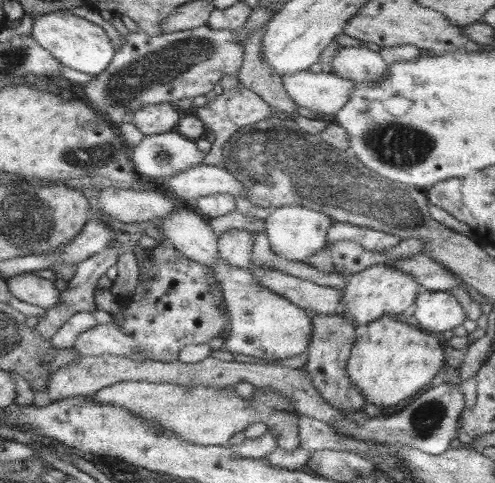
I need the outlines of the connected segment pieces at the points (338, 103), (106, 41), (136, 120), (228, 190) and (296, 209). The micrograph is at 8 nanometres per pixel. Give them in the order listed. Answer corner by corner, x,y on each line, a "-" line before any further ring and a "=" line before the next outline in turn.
301,70
300,72
293,72
292,74
283,76
281,81
283,82
288,97
296,105
304,107
314,113
320,113
326,118
333,116
346,105
346,102
352,97
352,89
354,89
355,85
353,80
342,78
328,70
323,70
319,73
=
60,8
51,13
35,19
32,34
36,40
40,41
40,44
43,44
64,65
91,74
96,78
111,68
112,61
117,55
116,48
114,48
112,38
102,26
86,18
80,18
80,16
72,16
=
175,103
150,104
136,111
132,122
144,135
166,134
176,130
183,117
=
206,163
162,180
159,185
184,200
190,207
196,206
200,196
230,194
234,198
243,198
245,194
245,186
231,172
=
284,205
271,209
270,215
264,220
267,246
272,252
286,260
300,262
324,248
327,230
333,223
326,213
300,205

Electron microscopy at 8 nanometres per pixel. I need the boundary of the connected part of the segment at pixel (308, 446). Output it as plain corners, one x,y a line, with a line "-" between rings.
299,415
298,440
300,440
300,448
310,453
322,450
366,453
364,441
354,440
344,434
336,434
330,424
310,416

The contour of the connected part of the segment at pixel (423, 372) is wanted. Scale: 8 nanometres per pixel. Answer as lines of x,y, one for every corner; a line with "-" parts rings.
382,315
367,324
368,331
353,342
346,370
368,404
386,408
414,396
430,384
444,364
441,336

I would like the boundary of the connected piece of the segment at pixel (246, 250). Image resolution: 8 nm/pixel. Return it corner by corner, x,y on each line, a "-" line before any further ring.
226,230
218,237
220,258
233,267
252,269
252,255
255,249
254,236
247,230

